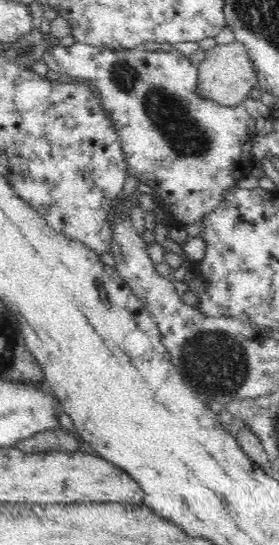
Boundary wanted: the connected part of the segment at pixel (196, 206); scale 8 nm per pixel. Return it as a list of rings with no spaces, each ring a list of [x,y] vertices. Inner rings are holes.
[[[75,42],[71,46],[51,46],[43,54],[43,62],[48,65],[51,71],[55,71],[60,75],[67,73],[71,77],[76,77],[78,81],[84,81],[85,83],[91,83],[95,85],[95,89],[101,93],[101,103],[105,113],[112,119],[113,125],[115,126],[115,132],[119,134],[120,144],[124,151],[128,175],[132,175],[145,185],[149,185],[151,189],[154,189],[155,193],[160,196],[154,196],[154,199],[158,202],[158,206],[162,208],[164,212],[167,212],[170,219],[177,219],[182,221],[184,224],[201,224],[203,216],[206,213],[211,213],[222,201],[223,194],[229,189],[235,186],[239,179],[247,177],[251,174],[252,165],[254,158],[250,152],[253,136],[249,131],[247,123],[249,123],[250,113],[246,110],[244,104],[235,106],[219,105],[212,99],[206,97],[199,97],[198,93],[195,93],[196,85],[198,84],[198,67],[191,63],[189,56],[179,53],[179,51],[173,49],[170,52],[164,50],[146,51],[140,47],[135,49],[127,50],[111,50],[101,49],[93,45],[85,45],[83,43]]]

